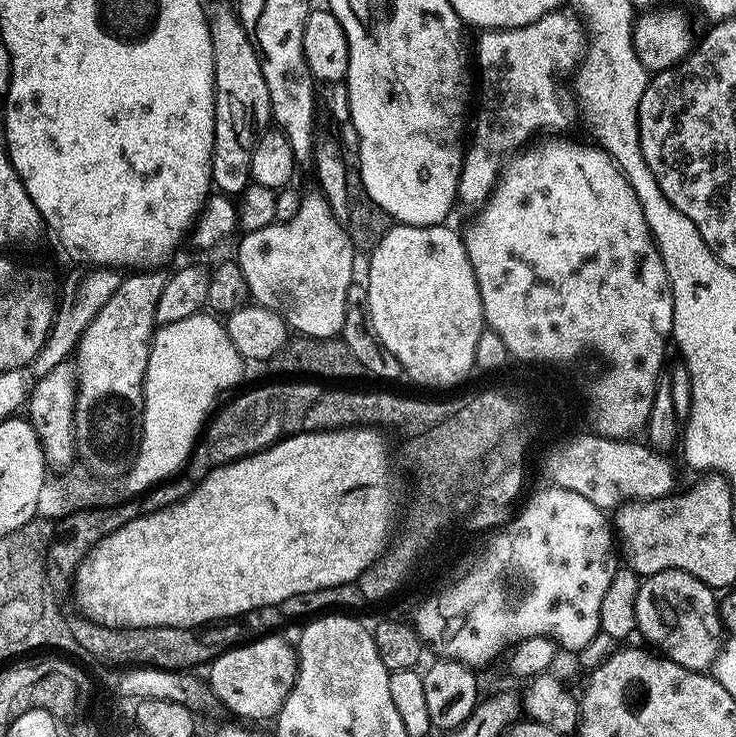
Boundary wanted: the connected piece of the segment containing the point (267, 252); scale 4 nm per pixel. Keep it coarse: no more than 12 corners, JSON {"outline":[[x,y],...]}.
{"outline":[[314,190],[241,235],[251,299],[301,337],[341,335],[352,239]]}

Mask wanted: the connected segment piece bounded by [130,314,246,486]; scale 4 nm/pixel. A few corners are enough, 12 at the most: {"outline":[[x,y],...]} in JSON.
{"outline":[[215,315],[159,325],[130,476],[187,465],[246,367]]}

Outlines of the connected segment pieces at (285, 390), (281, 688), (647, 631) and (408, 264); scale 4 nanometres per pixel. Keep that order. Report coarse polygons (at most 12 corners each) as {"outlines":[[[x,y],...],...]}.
{"outlines":[[[264,384],[207,421],[213,465],[301,431],[308,385]],[[280,634],[221,651],[207,683],[234,713],[279,713],[298,652]],[[666,568],[641,579],[636,627],[691,672],[715,659],[713,589]],[[397,223],[366,316],[405,377],[452,388],[486,330],[461,233]]]}

